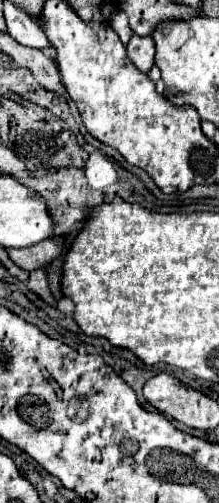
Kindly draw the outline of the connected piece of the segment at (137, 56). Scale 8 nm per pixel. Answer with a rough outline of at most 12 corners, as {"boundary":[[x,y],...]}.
{"boundary":[[132,32],[128,58],[148,72],[154,66],[156,44],[150,36]]}

